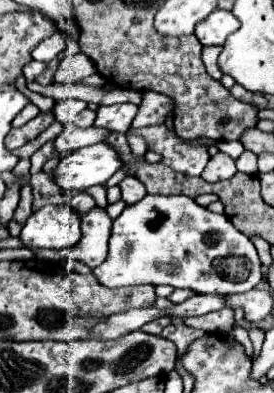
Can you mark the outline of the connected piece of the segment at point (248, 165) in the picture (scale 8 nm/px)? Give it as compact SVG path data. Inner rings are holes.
M245 150L245 152L237 158L237 170L239 170L239 172L247 172L247 174L257 174L257 156Z

